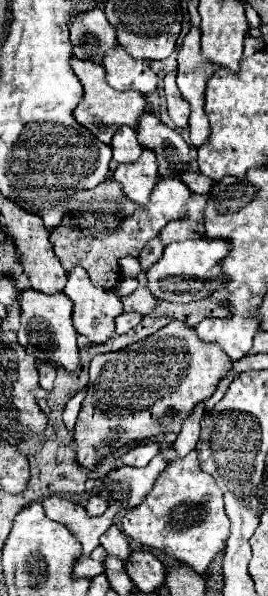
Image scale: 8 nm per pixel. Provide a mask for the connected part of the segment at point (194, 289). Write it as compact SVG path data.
M184 240L184 242L172 242L166 246L162 258L146 272L150 294L156 300L172 302L172 304L186 304L192 300L202 300L208 298L212 292L222 288L224 276L222 270L218 268L218 260L230 252L230 242L226 240Z

